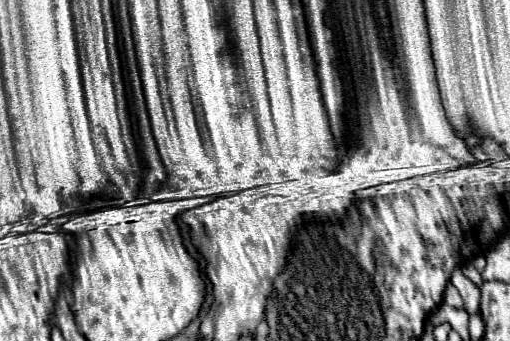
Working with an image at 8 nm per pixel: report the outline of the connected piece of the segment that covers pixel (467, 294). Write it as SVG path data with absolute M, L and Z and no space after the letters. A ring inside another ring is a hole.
M459 268L453 270L453 274L451 274L451 284L459 290L463 300L463 307L467 310L468 314L477 313L479 310L479 296L481 296L479 288L477 288L473 282L469 282Z

